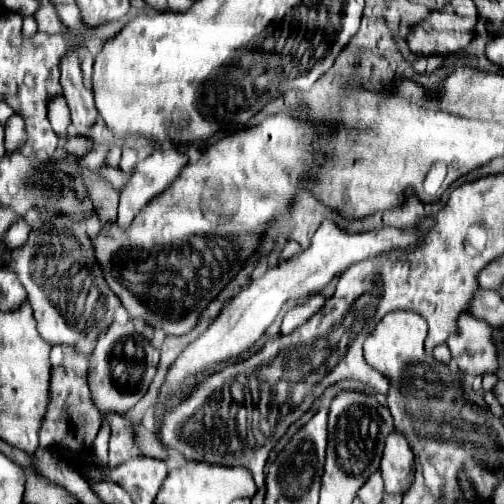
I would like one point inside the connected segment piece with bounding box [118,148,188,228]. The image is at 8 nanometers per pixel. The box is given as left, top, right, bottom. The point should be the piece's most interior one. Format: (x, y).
(152, 176)

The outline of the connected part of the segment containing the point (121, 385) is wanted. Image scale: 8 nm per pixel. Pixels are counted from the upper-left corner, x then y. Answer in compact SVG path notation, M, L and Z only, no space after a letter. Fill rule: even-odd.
M114 322L106 330L106 334L98 338L86 372L92 404L98 408L98 412L102 416L108 416L108 414L126 414L130 408L134 408L146 394L152 382L150 372L156 370L158 360L160 352L152 348L142 336L138 336L132 324Z

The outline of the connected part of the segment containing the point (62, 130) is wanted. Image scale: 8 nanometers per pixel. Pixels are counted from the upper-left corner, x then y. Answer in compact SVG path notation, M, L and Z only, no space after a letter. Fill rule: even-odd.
M60 96L58 100L52 100L50 102L50 108L48 108L48 120L52 124L52 130L54 134L64 142L68 138L68 126L70 126L70 110L68 110L68 104L66 100Z

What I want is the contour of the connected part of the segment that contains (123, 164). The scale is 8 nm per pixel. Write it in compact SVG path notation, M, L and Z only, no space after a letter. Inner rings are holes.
M122 146L122 158L120 158L120 162L118 162L118 168L120 168L122 172L130 172L130 168L134 166L134 162L136 162L136 152L134 152L132 148Z

